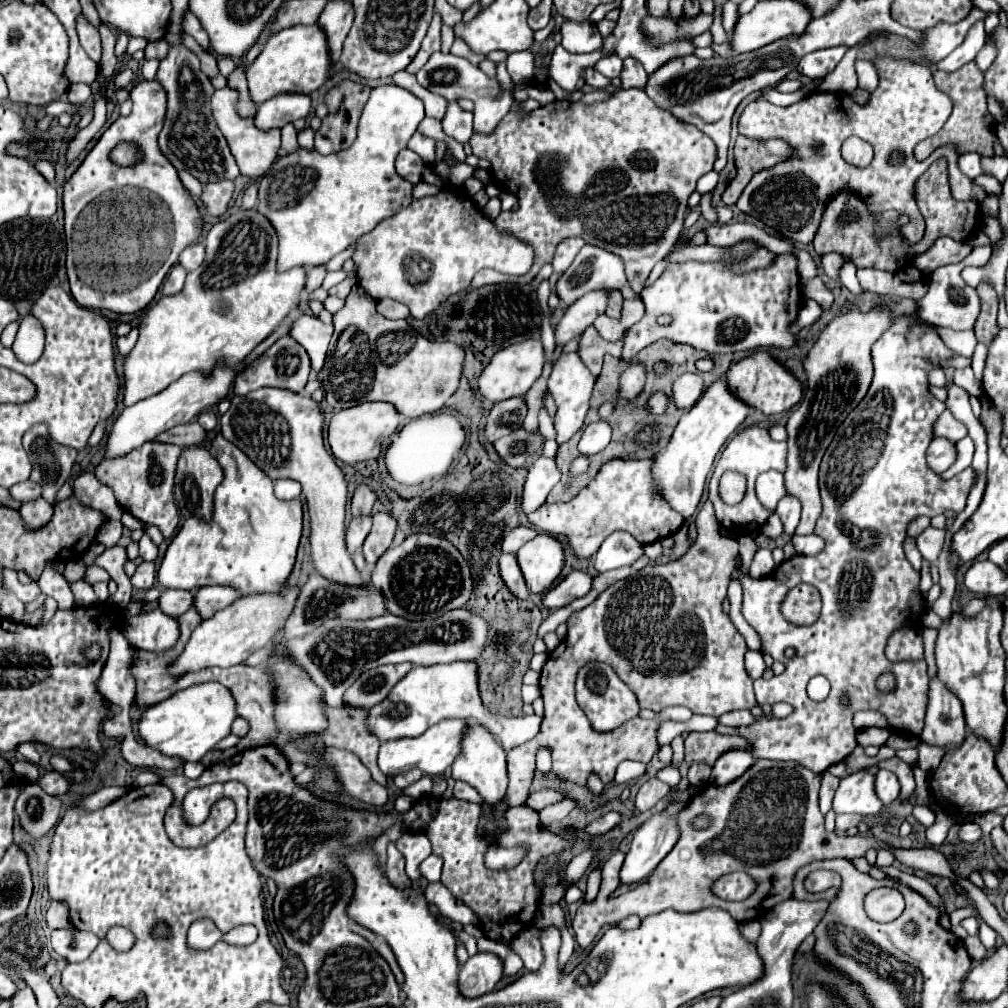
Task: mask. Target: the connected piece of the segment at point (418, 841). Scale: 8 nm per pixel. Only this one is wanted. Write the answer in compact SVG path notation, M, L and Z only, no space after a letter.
M407 830L395 844L397 844L399 852L407 860L407 876L415 882L417 878L421 878L419 864L431 854L431 842L429 842L429 838L423 832L411 832L411 830Z

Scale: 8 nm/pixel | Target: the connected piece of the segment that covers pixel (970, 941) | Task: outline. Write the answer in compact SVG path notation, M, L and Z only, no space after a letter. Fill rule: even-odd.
M967 936L967 938L965 938L965 946L967 946L969 956L971 956L975 962L981 962L981 960L987 956L987 950L985 950L985 946L981 944L979 936Z

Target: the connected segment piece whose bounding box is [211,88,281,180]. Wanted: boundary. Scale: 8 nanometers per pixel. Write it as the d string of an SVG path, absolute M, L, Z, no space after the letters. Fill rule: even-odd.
M229 88L215 90L213 98L211 98L211 112L213 112L213 118L219 126L219 130L223 132L225 140L229 142L229 148L237 160L241 174L257 180L271 168L271 164L275 162L275 158L279 154L281 130L269 130L269 134L265 134L265 132L259 132L257 126L253 126L251 118L237 118L237 114L233 114L233 102L235 100L237 100L235 90L229 90Z

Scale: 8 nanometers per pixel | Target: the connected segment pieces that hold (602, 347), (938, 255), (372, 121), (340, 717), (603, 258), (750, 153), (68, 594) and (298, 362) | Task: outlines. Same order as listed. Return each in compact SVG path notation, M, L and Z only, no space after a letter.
M589 326L589 330L585 330L585 334L579 338L577 354L583 360L583 364L593 372L593 376L599 376L603 356L609 354L616 358L621 358L624 338L625 333L619 339L619 342L605 342L599 336L599 332L593 326Z
M939 238L925 254L917 256L913 264L921 270L935 270L939 266L961 262L965 256L969 256L969 252L971 244L961 244L951 238Z
M397 84L377 86L373 88L363 108L361 124L357 128L357 140L349 150L341 154L321 156L317 152L307 152L301 148L285 158L279 158L273 164L273 168L259 182L257 212L263 214L277 232L279 238L277 272L285 272L297 266L305 266L305 268L325 266L335 254L343 252L353 242L357 242L363 234L373 230L377 222L389 218L397 210L411 204L413 184L405 182L403 178L397 178L393 162L399 150L405 148L407 140L413 136L413 132L417 130L423 118L425 118L423 102L417 96L413 96L409 90L403 90Z
M325 706L329 728L319 740L323 740L327 746L353 752L369 768L373 780L381 786L387 786L387 778L381 774L377 766L379 742L377 738L373 738L373 734L365 730L365 712L367 710L357 710L351 706Z
M589 244L577 254L575 262L567 268L567 272L561 274L561 278L555 284L555 292L561 298L561 304L563 306L573 304L577 298L581 298L583 294L587 294L591 290L603 290L603 288L621 290L623 298L633 298L635 296L635 292L631 290L631 286L625 280L623 262L615 254L609 254L605 250L597 250L597 246L589 246Z
M739 136L735 142L735 166L737 166L737 178L725 188L723 192L723 204L733 206L749 180L755 172L771 168L775 164L781 164L793 156L793 146L789 146L783 140L769 140L769 142L757 142L745 136Z
M47 562L45 564L45 570L43 570L43 574L41 574L41 578L39 578L37 584L41 586L41 592L43 594L53 596L59 602L59 608L61 610L63 608L69 610L69 608L77 606L75 604L75 598L73 598L73 592L71 592L71 588L67 584L67 580L57 572L57 568L55 568L53 562Z
M283 336L279 338L267 352L263 352L259 358L255 358L233 382L233 394L245 396L253 390L265 388L265 386L275 386L275 388L285 388L291 392L301 392L307 384L311 372L311 362L305 352L305 348L299 342L293 342L293 338Z

